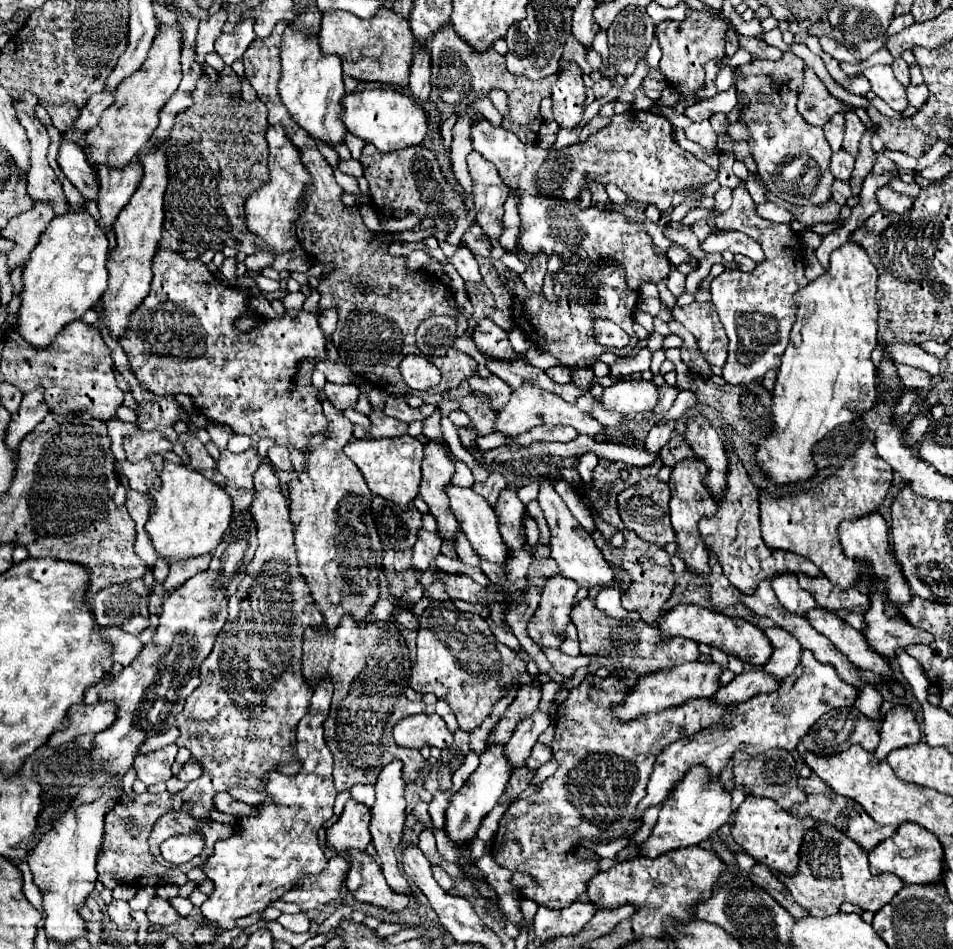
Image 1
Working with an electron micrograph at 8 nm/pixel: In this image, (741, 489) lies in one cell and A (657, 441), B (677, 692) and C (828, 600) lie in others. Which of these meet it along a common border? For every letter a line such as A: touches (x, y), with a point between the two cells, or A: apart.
A: apart
B: apart
C: touches (810, 576)

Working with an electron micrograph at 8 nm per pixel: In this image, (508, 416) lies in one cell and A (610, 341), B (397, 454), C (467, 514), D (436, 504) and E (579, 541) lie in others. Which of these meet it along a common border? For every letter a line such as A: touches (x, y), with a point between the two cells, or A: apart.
A: apart
B: apart
C: apart
D: apart
E: apart

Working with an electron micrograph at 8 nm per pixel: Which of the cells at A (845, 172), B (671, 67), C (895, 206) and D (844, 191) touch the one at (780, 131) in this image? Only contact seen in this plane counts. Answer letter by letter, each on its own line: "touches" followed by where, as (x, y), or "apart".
A: touches (830, 168)
B: apart
C: apart
D: touches (830, 189)

